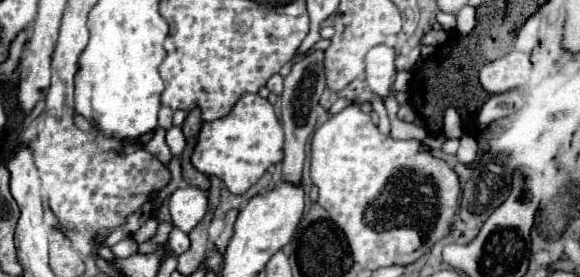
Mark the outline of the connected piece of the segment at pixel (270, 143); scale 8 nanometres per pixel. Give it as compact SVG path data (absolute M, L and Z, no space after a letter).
M243 94L227 116L213 120L213 122L203 122L197 146L191 156L191 162L199 172L221 178L223 184L233 194L245 194L267 172L269 166L273 166L281 160L283 160L283 128L275 116L271 102L267 98L261 98L259 94Z

